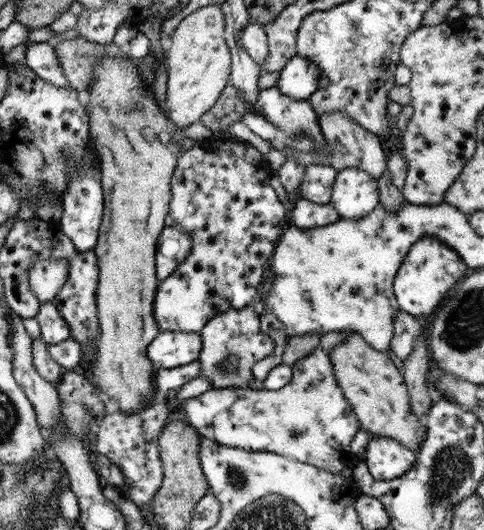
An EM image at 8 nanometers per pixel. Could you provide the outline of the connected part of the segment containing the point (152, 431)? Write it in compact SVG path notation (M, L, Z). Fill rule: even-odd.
M157 393L152 398L152 404L142 408L138 414L112 410L99 422L96 450L121 469L125 477L124 490L127 496L134 500L136 506L144 507L152 503L162 485L163 467L158 446L162 429L170 415L165 396Z

